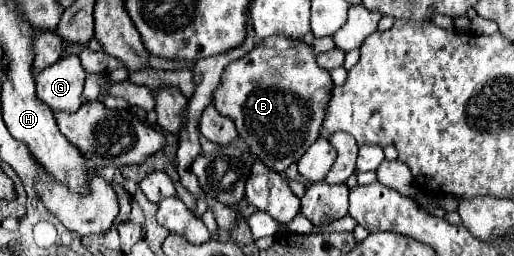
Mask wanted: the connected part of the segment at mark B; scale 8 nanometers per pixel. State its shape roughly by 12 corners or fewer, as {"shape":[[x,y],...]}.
{"shape":[[274,35],[226,67],[214,107],[284,173],[320,137],[334,83]]}

